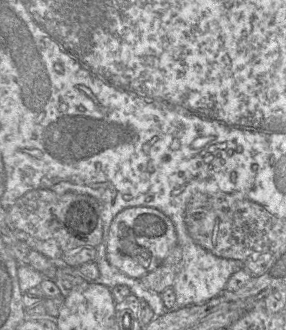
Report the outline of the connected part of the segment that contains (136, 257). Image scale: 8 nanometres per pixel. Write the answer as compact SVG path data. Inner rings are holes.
M129 207L120 211L111 222L107 260L125 275L140 279L156 269L176 245L176 229L166 214L154 207Z

